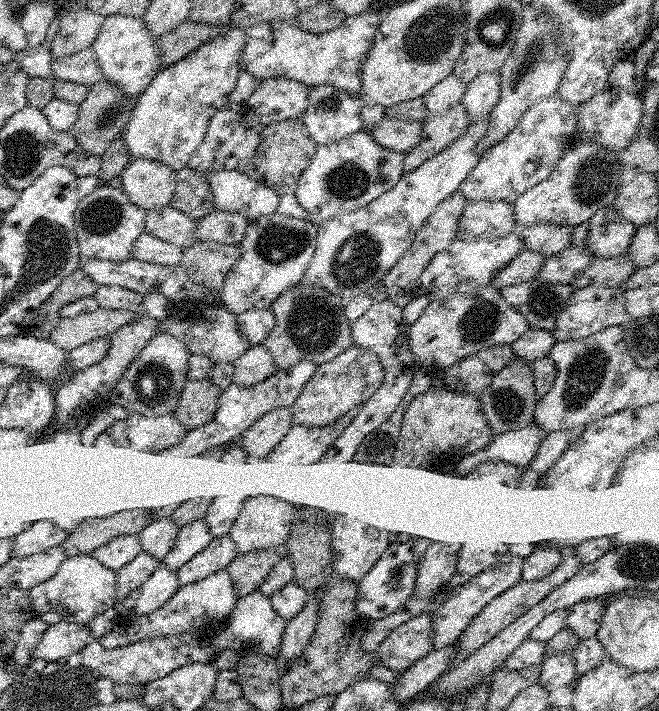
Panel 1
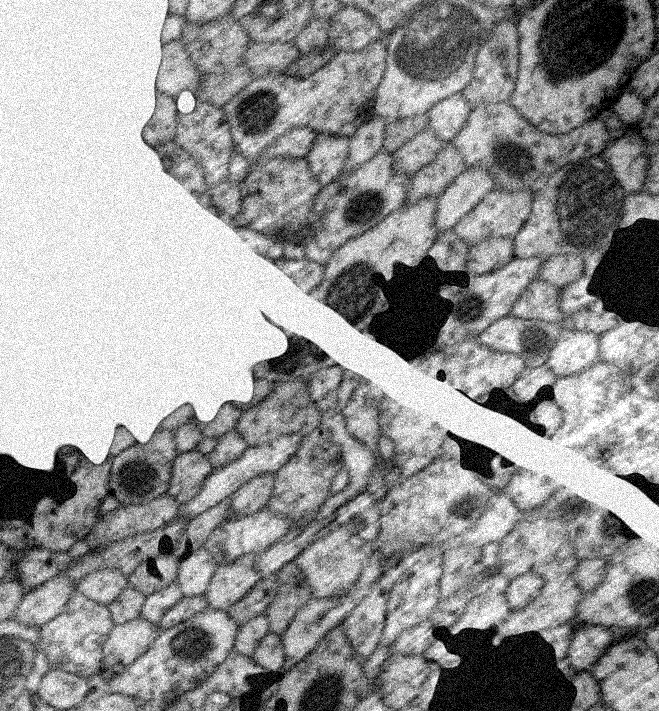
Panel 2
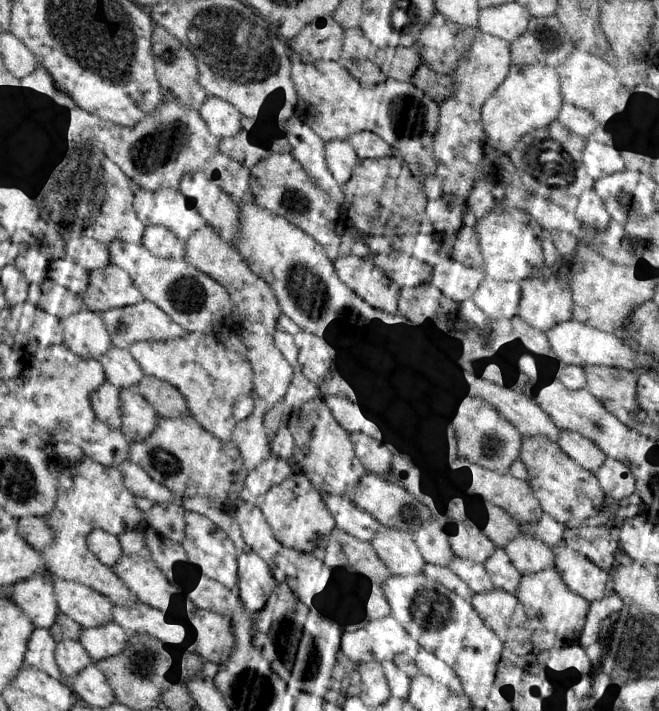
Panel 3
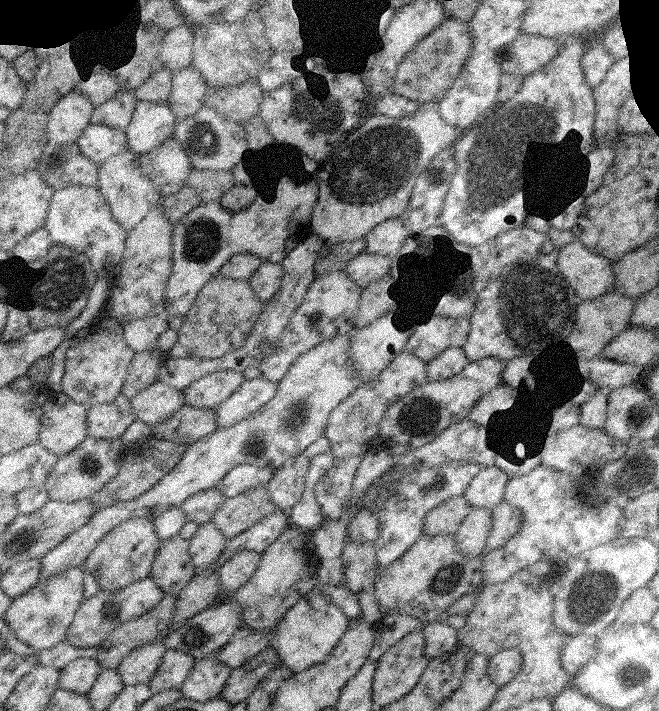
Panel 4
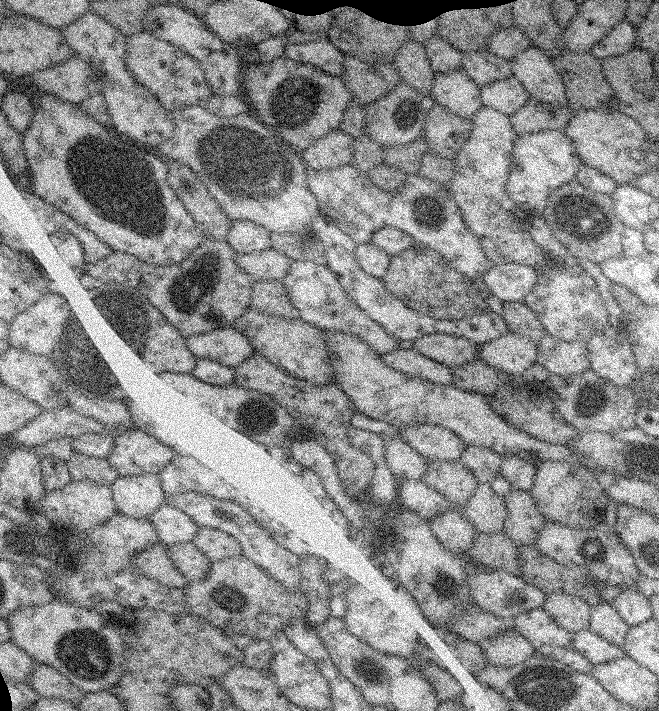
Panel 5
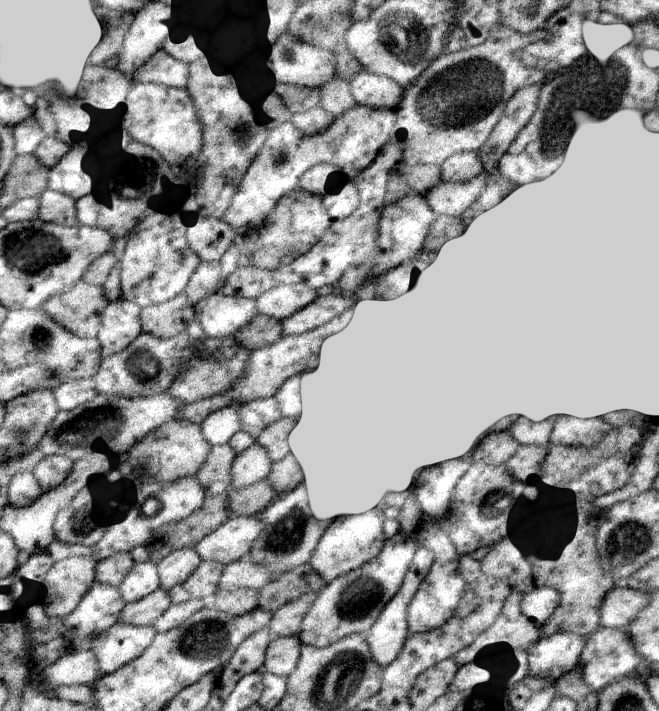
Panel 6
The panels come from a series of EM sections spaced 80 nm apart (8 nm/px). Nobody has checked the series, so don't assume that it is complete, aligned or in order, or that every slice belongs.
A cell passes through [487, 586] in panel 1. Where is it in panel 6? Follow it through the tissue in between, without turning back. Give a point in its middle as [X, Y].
[513, 631]

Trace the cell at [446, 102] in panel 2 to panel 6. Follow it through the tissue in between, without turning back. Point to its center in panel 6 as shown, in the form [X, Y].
[462, 167]

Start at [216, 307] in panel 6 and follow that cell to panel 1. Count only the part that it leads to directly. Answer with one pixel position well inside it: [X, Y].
[167, 224]

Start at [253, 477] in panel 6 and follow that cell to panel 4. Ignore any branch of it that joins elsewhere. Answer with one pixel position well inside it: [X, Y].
[209, 543]

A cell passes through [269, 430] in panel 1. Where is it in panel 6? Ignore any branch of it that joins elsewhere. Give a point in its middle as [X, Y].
[286, 475]

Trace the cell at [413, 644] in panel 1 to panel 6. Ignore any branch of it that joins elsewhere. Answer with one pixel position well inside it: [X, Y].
[435, 681]

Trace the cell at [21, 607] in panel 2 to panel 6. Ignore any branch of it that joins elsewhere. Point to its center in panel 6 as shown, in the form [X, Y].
[64, 587]

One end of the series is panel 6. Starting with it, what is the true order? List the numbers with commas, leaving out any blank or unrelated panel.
6, 5, 4, 3, 2, 1

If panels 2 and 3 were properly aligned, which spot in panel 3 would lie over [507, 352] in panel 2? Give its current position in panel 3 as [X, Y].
[148, 338]

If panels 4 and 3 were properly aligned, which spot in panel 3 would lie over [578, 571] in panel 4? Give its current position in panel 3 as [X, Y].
[28, 450]

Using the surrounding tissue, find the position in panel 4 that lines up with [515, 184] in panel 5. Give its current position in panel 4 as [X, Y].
[117, 233]

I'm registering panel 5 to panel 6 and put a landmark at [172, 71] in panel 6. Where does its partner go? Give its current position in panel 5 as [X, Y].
[521, 120]

